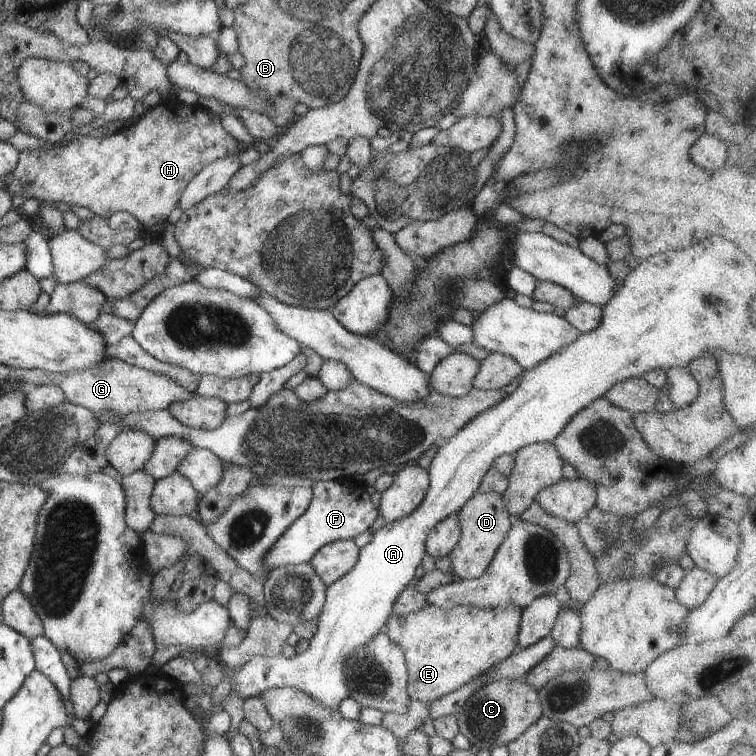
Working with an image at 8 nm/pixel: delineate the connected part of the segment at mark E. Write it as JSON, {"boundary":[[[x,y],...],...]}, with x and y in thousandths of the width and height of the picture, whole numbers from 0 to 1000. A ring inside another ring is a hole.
{"boundary":[[[680,798],[668,803],[606,800],[594,806],[566,799],[549,811],[515,815],[508,833],[536,862],[538,911],[544,923],[557,926],[567,934],[574,925],[602,914],[635,894],[644,884],[675,868],[684,858],[690,808]]]}

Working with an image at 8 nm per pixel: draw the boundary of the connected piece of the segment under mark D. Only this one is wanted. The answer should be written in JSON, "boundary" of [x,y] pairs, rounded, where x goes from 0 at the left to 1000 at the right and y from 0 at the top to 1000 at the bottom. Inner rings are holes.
{"boundary":[[[627,652],[606,677],[610,710],[594,733],[598,758],[603,765],[628,766],[640,759],[643,750],[653,738],[659,724],[680,692],[679,683],[669,672],[661,652]]]}

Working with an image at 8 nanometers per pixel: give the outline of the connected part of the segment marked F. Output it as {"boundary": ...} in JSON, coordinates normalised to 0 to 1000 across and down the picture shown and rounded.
{"boundary":[[[451,635],[418,636],[413,642],[414,657],[410,669],[362,717],[348,738],[357,753],[376,747],[393,749],[410,743],[430,720],[467,713],[487,701],[501,681],[501,673],[489,663],[481,642],[456,648]]]}

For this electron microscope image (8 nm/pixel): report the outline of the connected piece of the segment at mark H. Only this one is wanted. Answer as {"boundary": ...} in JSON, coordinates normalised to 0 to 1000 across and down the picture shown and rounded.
{"boundary":[[[217,130],[185,156],[163,167],[147,180],[106,179],[85,193],[77,192],[58,198],[33,197],[25,201],[26,209],[21,220],[3,237],[3,250],[33,263],[49,262],[67,270],[83,266],[95,272],[114,272],[139,291],[157,278],[167,278],[184,291],[185,299],[196,303],[202,296],[221,294],[225,280],[237,272],[242,250],[269,220],[299,205],[316,205],[323,194],[324,192],[294,168],[290,153],[280,147],[263,138],[243,138],[235,130]]]}

